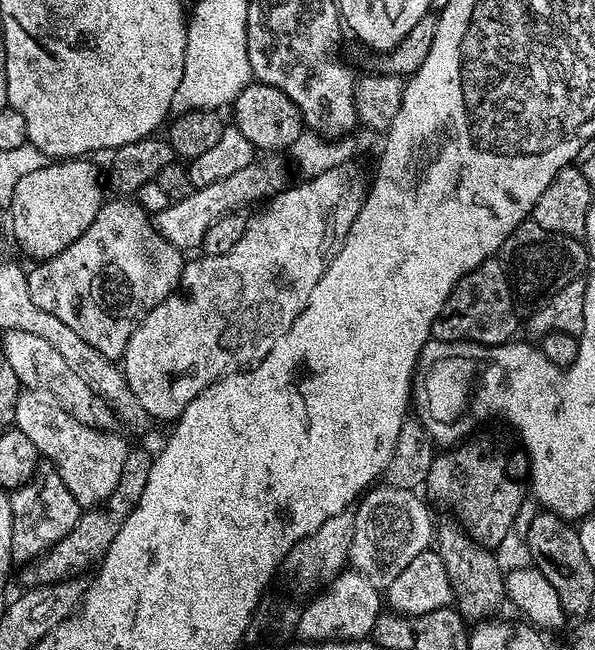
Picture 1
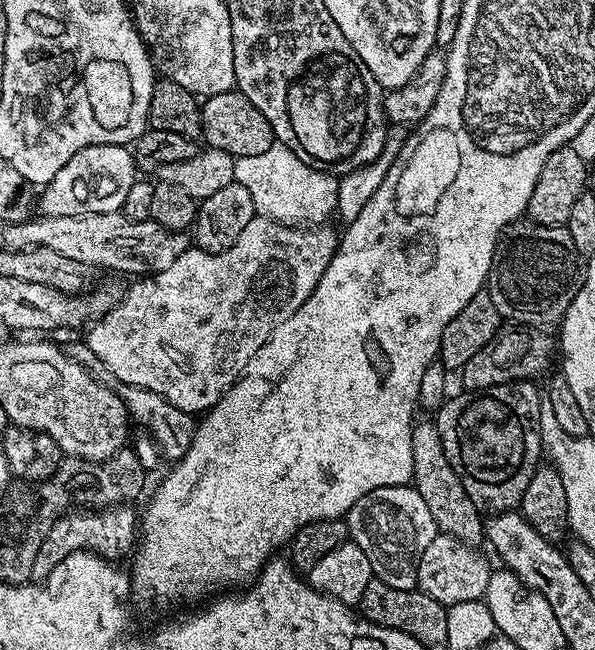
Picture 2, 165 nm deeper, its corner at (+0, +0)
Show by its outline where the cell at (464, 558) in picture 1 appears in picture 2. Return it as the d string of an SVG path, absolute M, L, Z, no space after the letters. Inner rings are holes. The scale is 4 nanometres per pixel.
M431 419L413 423L412 449L414 450L414 487L426 502L431 516L434 517L437 529L450 538L458 538L466 546L474 549L481 547L486 540L486 520L470 502L470 494L466 494L462 486L462 478L454 474L454 466L450 466L450 458L446 458L446 450L442 450L442 438L438 434L435 423Z

